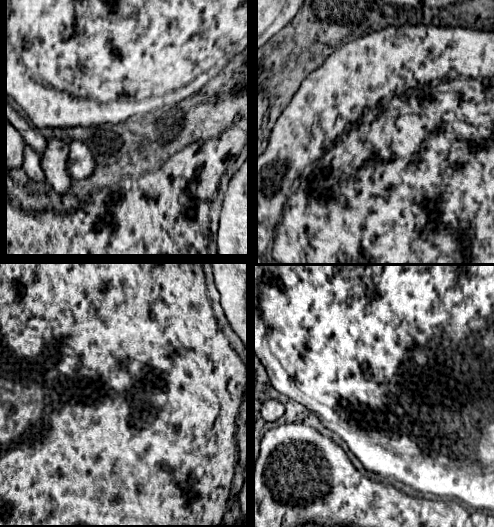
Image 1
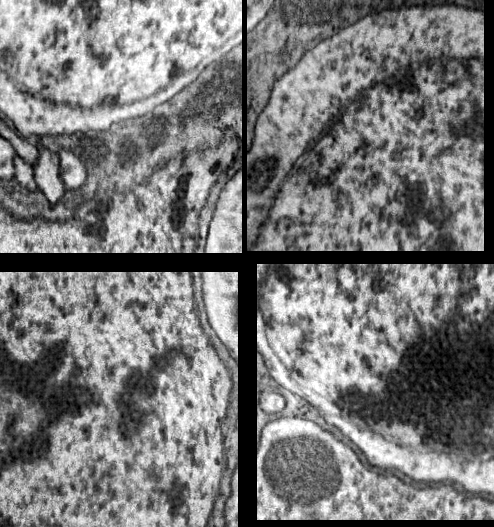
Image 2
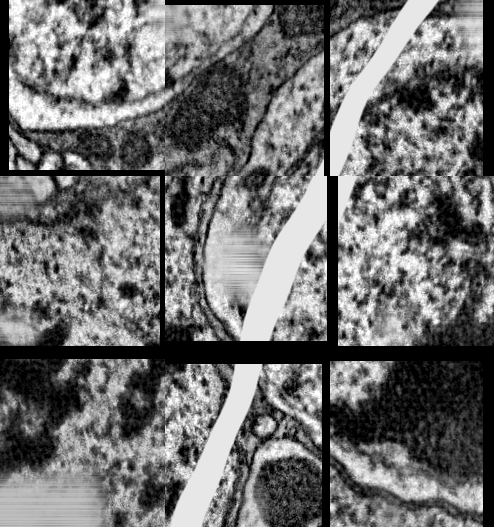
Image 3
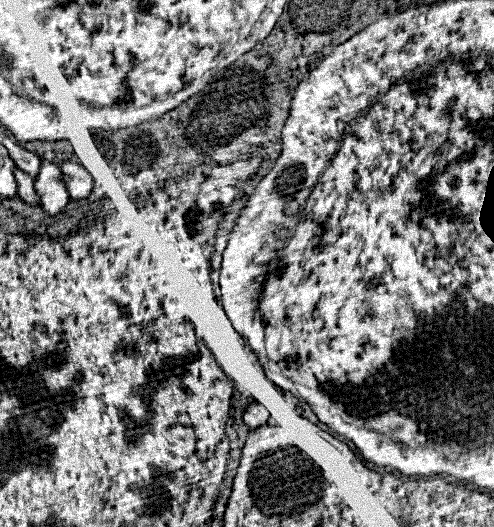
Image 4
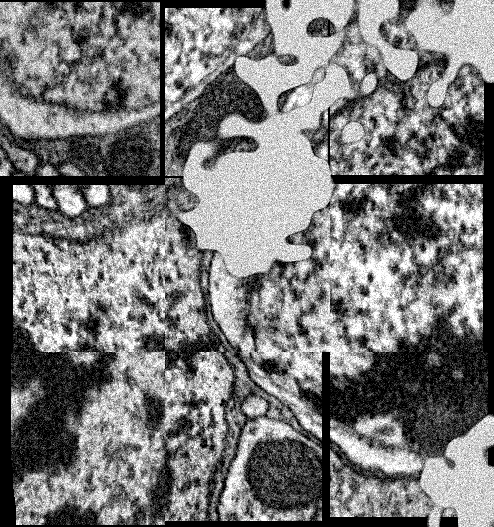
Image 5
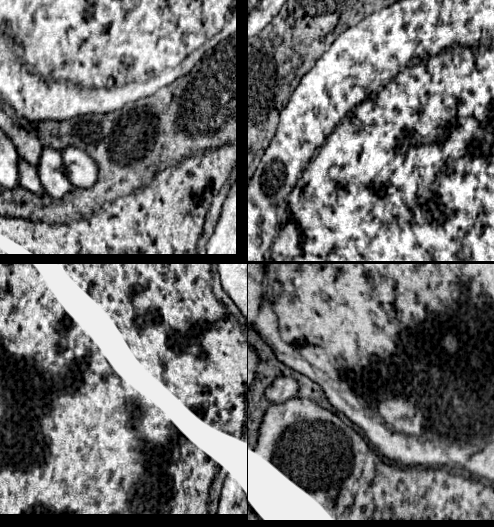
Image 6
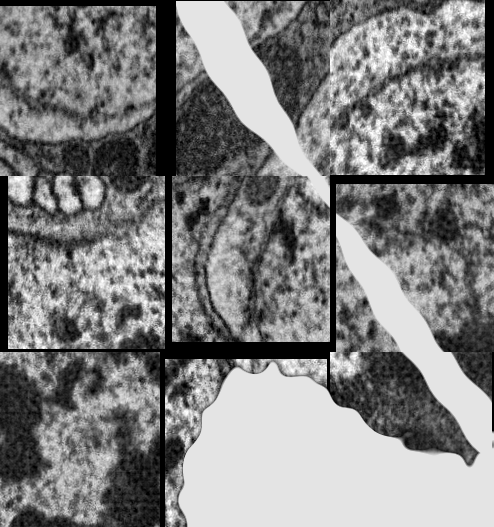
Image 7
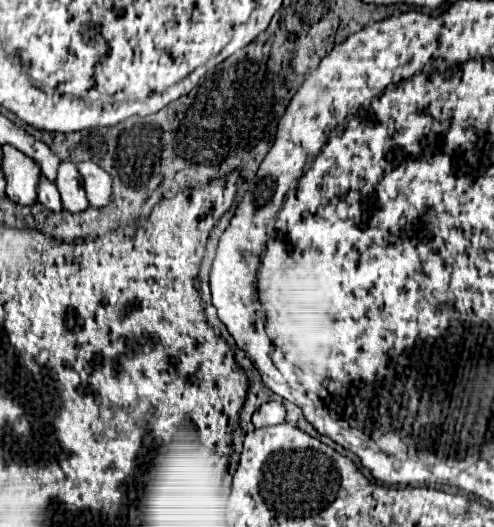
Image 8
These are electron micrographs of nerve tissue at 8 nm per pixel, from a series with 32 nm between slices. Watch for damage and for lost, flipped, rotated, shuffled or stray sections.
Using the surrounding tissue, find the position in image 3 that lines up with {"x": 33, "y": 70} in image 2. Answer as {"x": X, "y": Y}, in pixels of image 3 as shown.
{"x": 37, "y": 66}

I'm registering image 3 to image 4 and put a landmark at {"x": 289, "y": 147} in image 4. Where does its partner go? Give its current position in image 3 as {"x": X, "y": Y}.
{"x": 257, "y": 153}

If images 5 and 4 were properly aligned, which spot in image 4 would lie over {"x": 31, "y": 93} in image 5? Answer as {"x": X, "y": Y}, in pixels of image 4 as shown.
{"x": 31, "y": 94}

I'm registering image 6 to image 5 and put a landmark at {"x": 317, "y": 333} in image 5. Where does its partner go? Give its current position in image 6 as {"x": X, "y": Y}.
{"x": 341, "y": 302}

